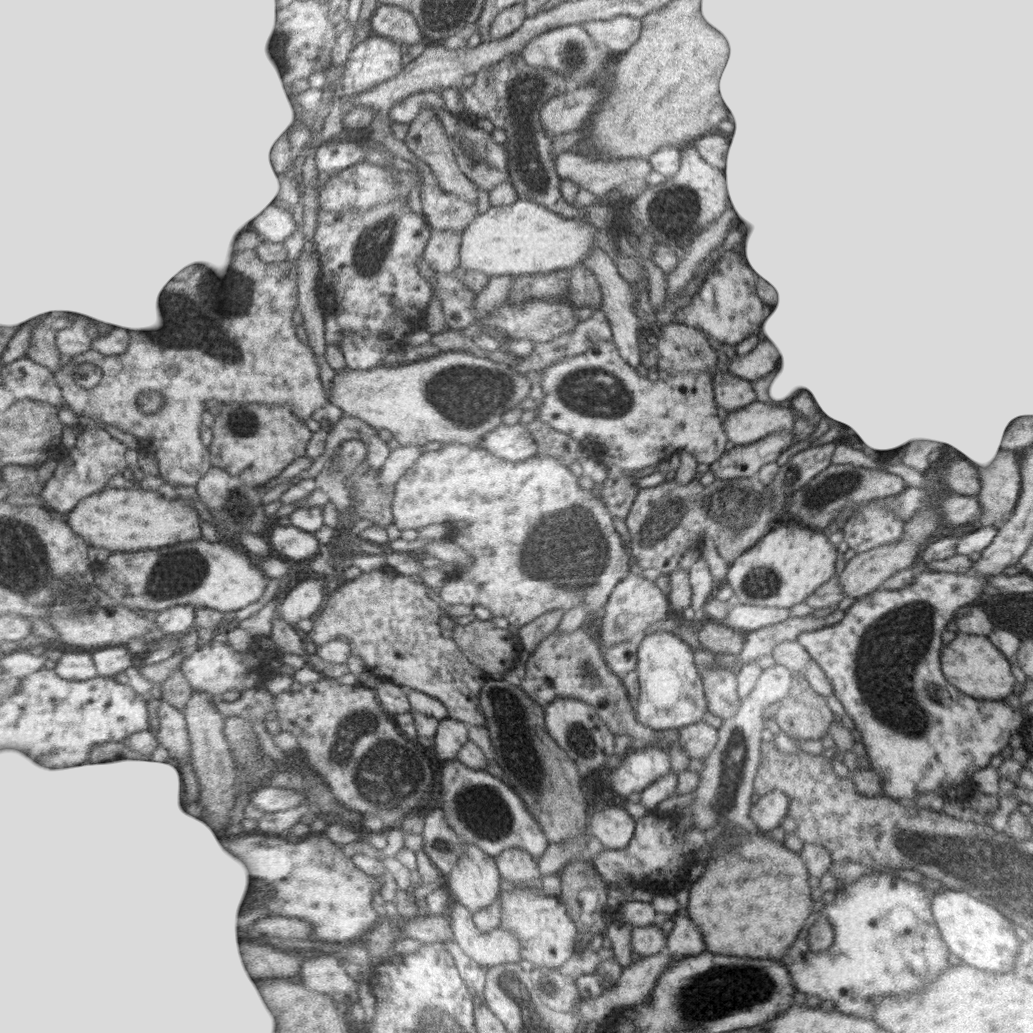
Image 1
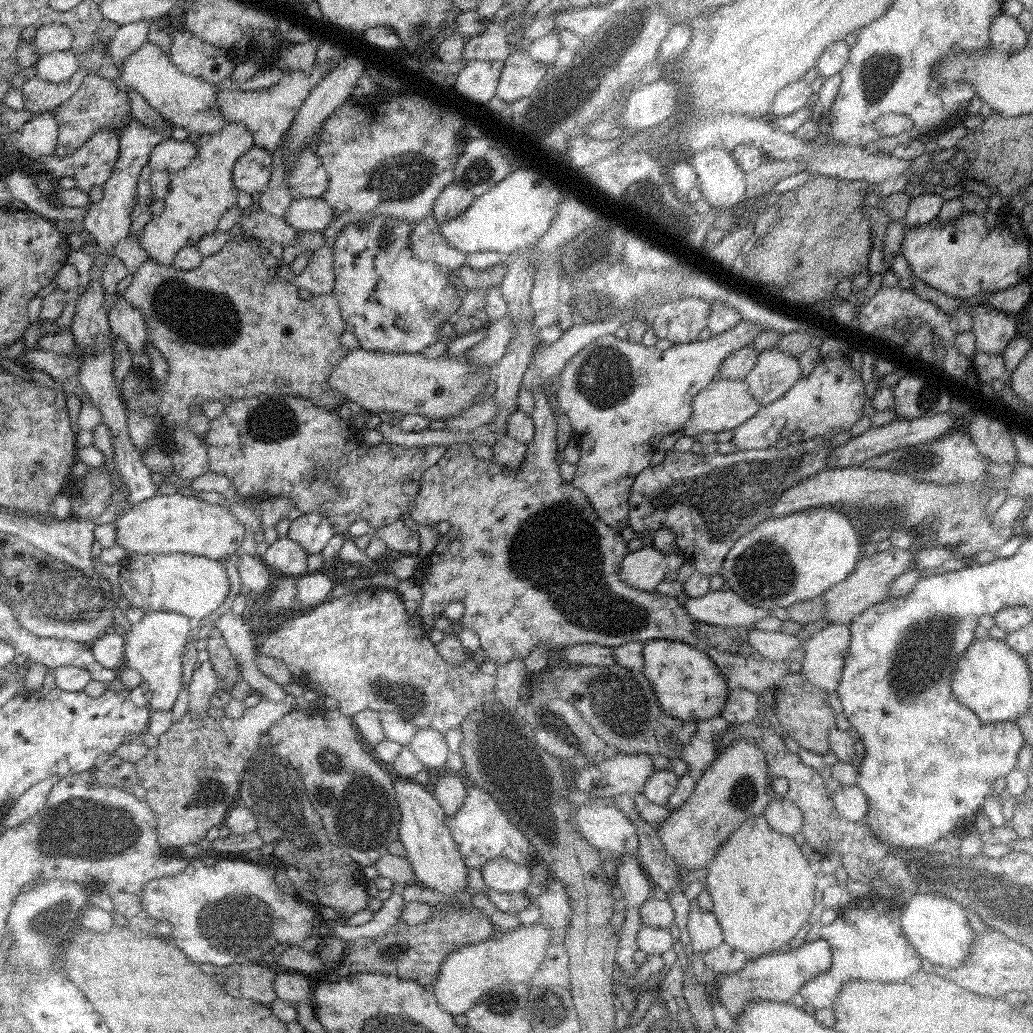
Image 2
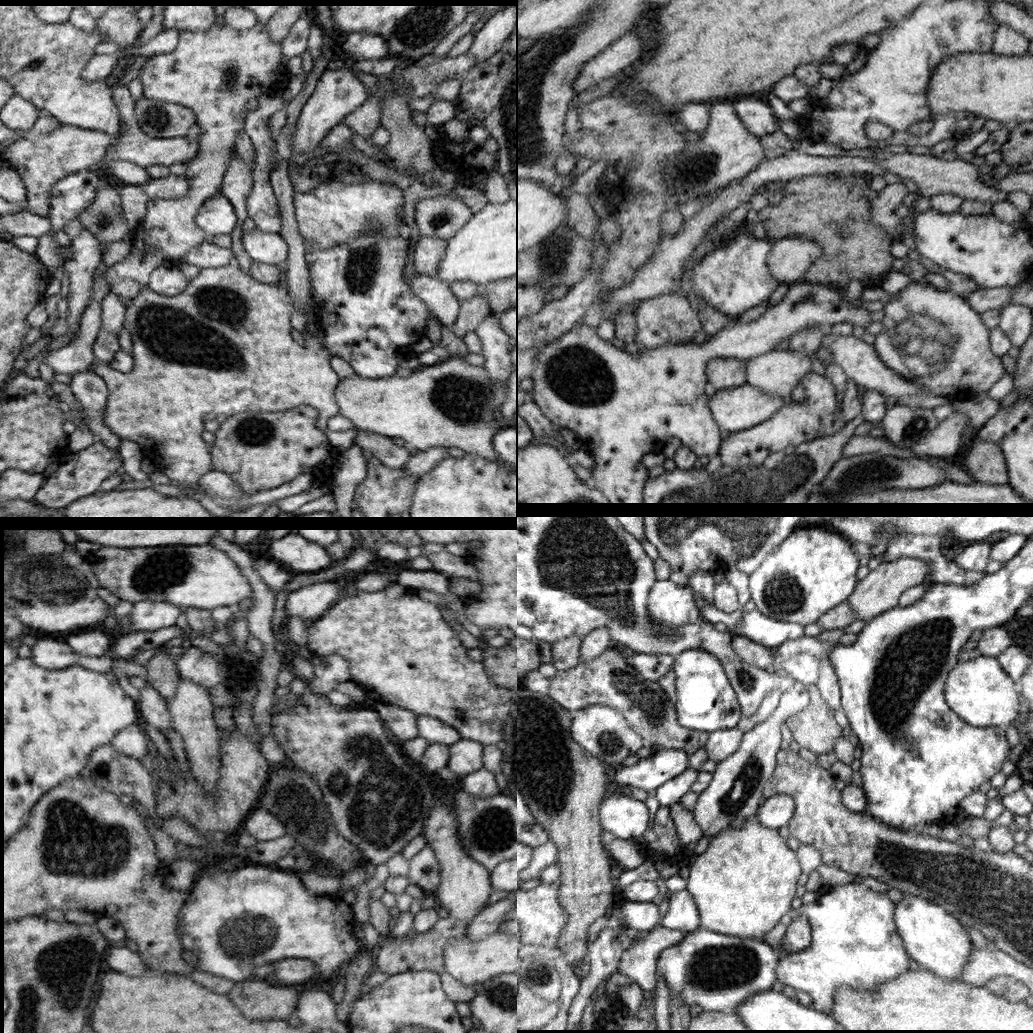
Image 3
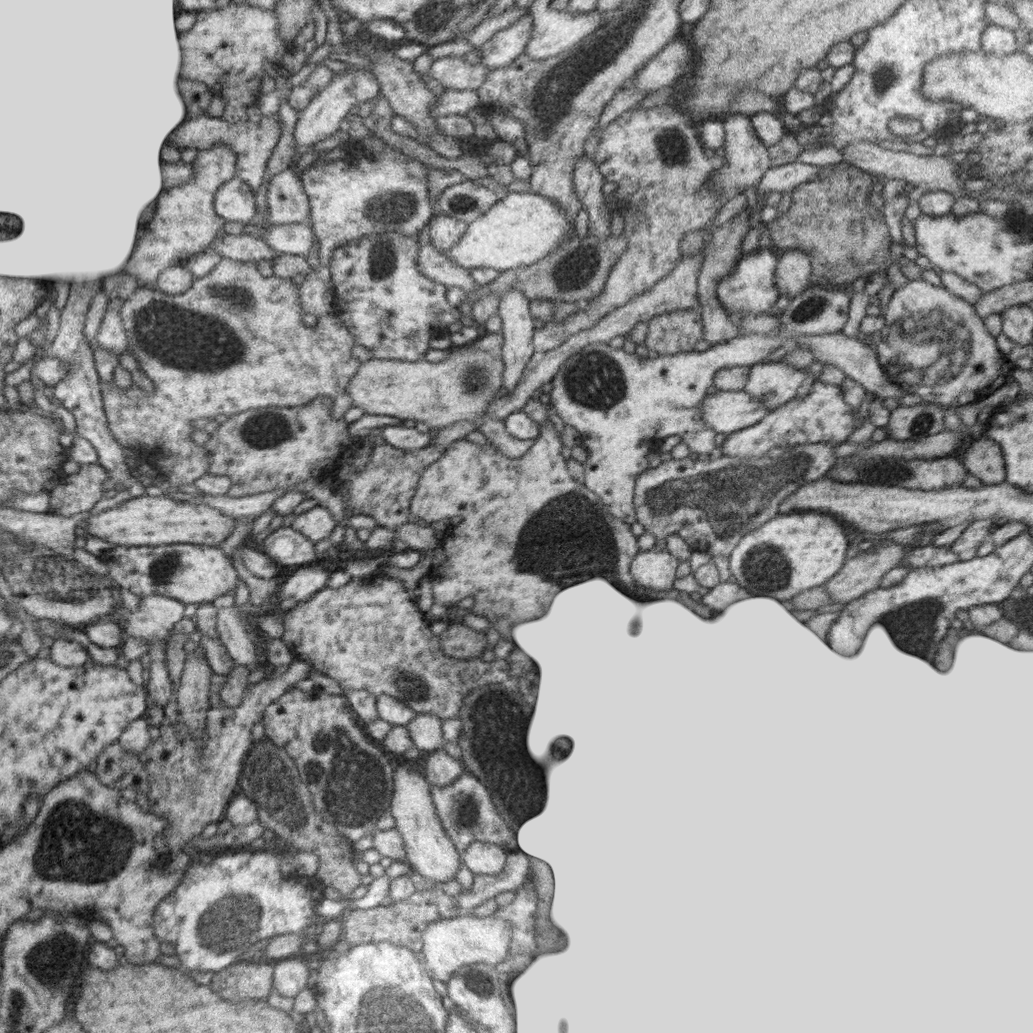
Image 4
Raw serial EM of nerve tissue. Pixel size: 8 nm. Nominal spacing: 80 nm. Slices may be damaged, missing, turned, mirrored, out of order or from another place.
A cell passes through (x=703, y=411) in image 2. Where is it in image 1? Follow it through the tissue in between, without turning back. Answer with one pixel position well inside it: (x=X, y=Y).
(x=757, y=421)

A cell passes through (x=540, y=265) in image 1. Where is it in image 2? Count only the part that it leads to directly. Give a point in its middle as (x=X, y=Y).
(x=519, y=213)

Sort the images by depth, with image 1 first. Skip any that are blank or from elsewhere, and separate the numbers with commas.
1, 3, 4, 2

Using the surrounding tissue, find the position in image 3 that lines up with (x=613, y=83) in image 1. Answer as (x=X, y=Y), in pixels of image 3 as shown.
(x=639, y=39)

